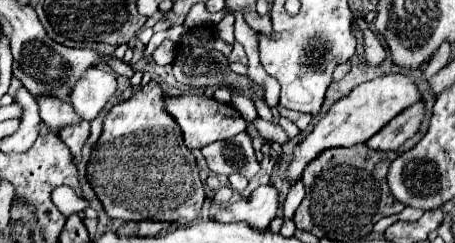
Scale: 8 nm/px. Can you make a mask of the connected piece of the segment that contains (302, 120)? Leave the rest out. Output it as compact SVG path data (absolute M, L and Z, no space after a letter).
M279 108L279 112L281 112L281 116L287 116L287 118L291 118L301 130L305 130L309 124L311 124L311 116L307 114L301 114L301 112L289 112L289 110L285 110L285 108Z

